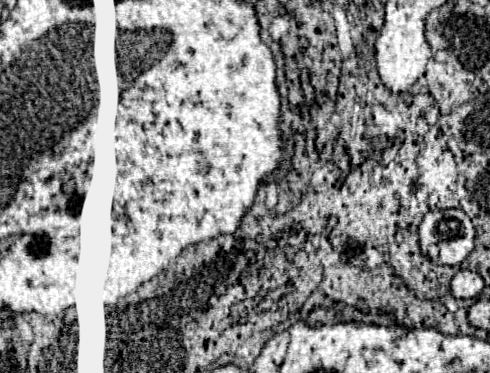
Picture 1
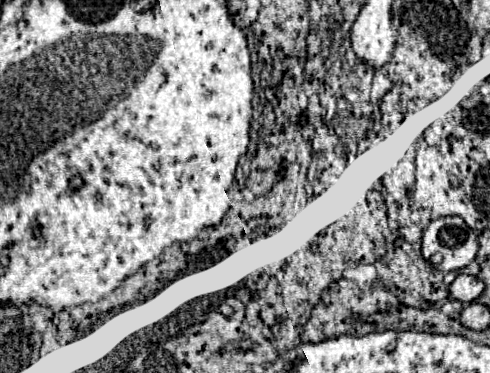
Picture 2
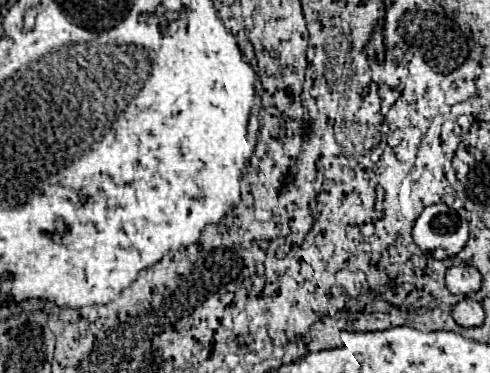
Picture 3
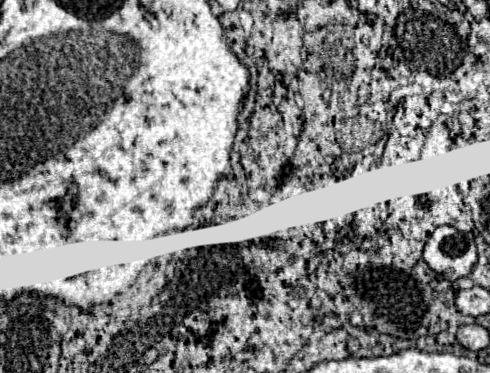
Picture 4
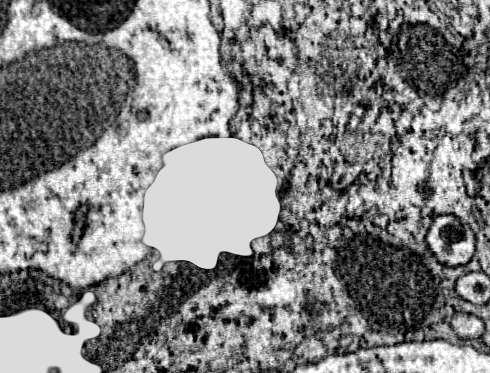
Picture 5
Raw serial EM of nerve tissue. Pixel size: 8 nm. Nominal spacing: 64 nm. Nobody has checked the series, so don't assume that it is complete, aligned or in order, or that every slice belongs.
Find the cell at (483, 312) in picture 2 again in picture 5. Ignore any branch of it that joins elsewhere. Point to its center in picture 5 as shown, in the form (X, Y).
(468, 327)

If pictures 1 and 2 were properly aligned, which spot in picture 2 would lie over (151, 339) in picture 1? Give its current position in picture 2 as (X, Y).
(147, 355)

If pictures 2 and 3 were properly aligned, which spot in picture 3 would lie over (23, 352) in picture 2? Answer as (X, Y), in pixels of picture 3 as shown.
(31, 362)

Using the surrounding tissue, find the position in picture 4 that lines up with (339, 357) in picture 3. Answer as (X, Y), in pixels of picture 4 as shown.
(339, 363)

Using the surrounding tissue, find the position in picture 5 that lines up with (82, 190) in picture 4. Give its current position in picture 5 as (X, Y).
(85, 202)

